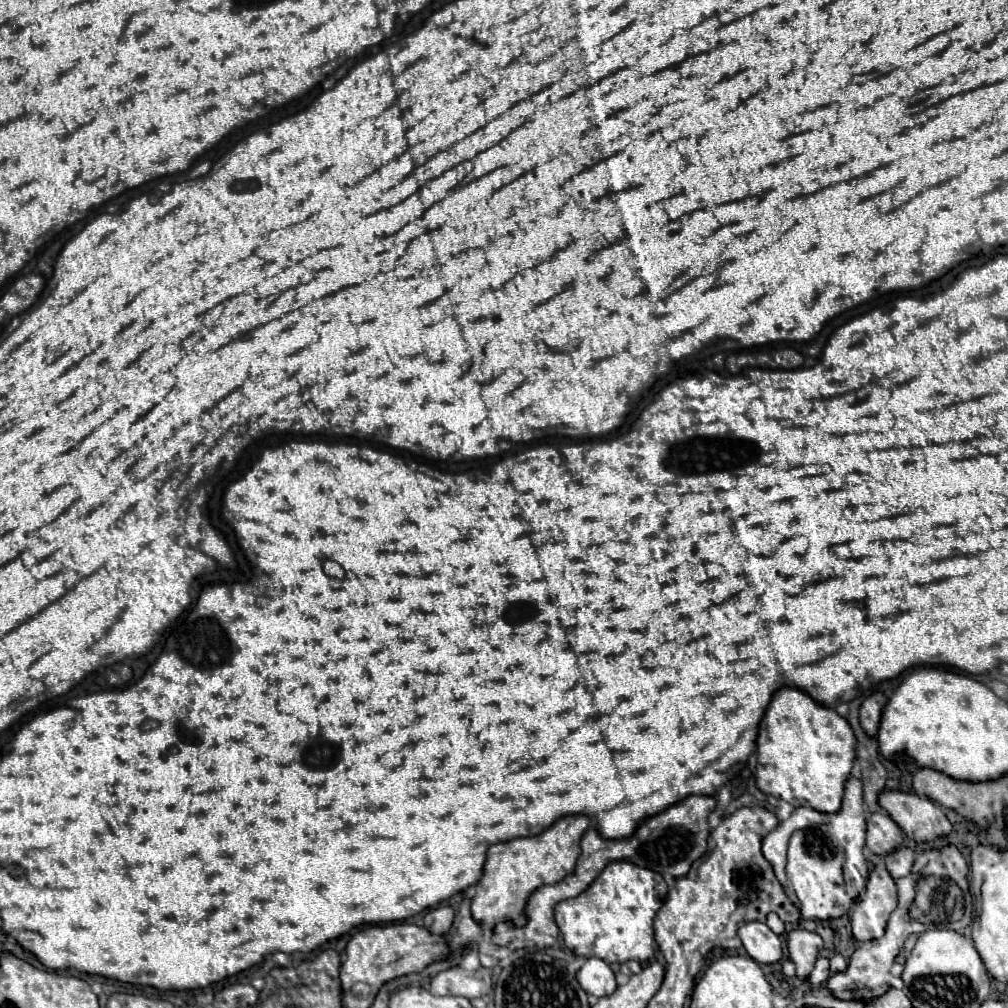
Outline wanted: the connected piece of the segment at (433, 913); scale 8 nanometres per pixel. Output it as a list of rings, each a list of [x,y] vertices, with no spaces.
[[[443,905],[443,907],[431,909],[431,911],[425,915],[423,923],[425,923],[425,929],[427,929],[427,931],[431,931],[431,933],[435,933],[435,935],[445,935],[445,933],[449,931],[451,923],[453,923],[453,917],[455,917],[453,909],[447,907],[447,905]]]

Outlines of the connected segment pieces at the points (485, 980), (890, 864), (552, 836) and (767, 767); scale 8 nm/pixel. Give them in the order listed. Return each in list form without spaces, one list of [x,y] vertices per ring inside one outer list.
[[[451,967],[431,979],[429,991],[433,995],[461,995],[467,999],[475,999],[487,995],[491,987],[491,969],[479,967],[477,973],[473,973],[463,967]]]
[[[899,847],[897,851],[889,853],[885,857],[885,867],[887,867],[889,875],[893,879],[905,877],[911,871],[911,867],[913,867],[913,857],[915,857],[915,853],[909,847]]]
[[[567,815],[563,819],[559,819],[557,823],[553,823],[549,829],[545,829],[541,835],[535,837],[521,837],[521,839],[513,839],[507,843],[497,843],[491,845],[487,851],[487,861],[483,865],[483,877],[479,879],[479,883],[475,885],[475,895],[471,897],[471,915],[473,919],[483,927],[483,929],[493,929],[497,923],[511,923],[515,927],[523,927],[527,923],[525,917],[525,905],[529,895],[549,883],[559,883],[563,881],[567,875],[571,875],[575,871],[575,861],[579,857],[579,841],[583,837],[583,833],[589,827],[589,819],[583,815]]]
[[[783,687],[773,695],[757,737],[757,787],[793,807],[811,807],[821,813],[841,809],[843,789],[857,757],[851,725],[835,711],[821,707],[807,693]]]

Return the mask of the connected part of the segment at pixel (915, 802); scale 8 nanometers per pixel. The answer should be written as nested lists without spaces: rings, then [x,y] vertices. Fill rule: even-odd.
[[[883,791],[879,795],[879,805],[891,815],[891,819],[895,819],[895,823],[899,823],[907,835],[913,833],[917,843],[929,843],[947,837],[953,829],[937,803],[915,793]]]

